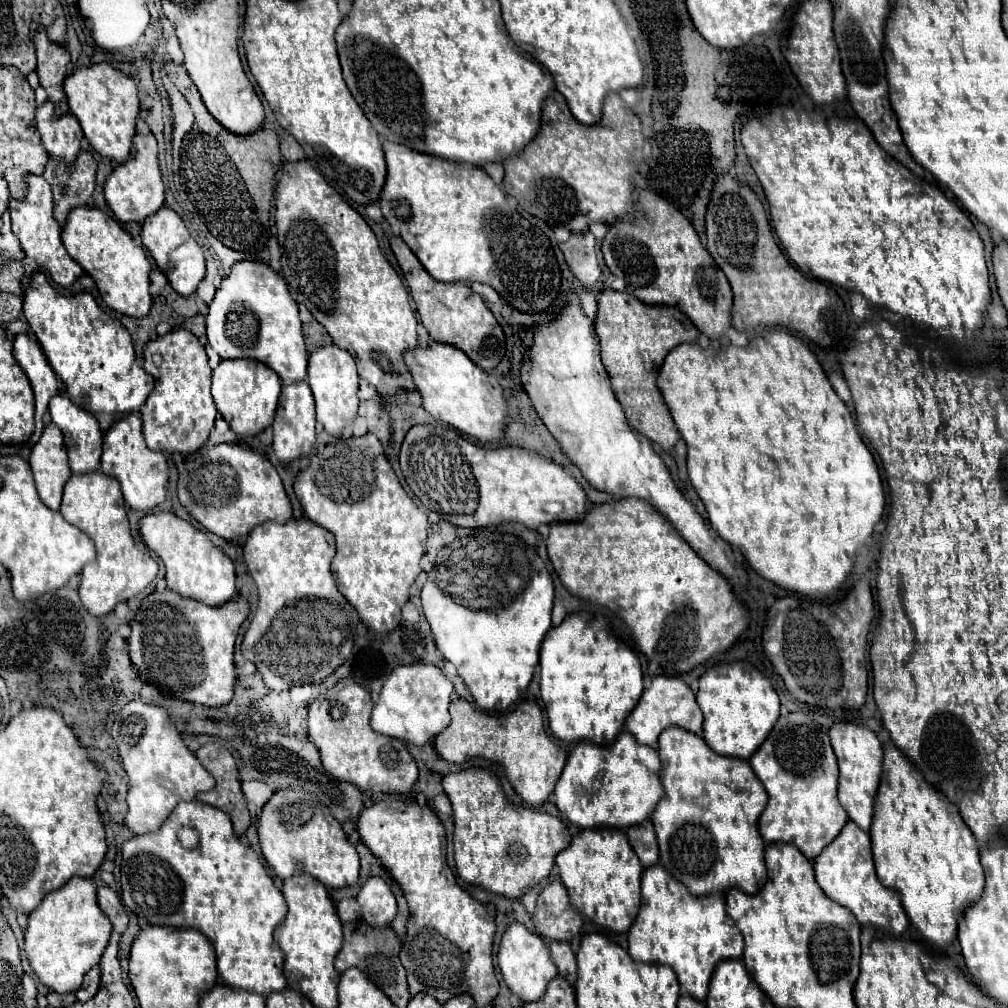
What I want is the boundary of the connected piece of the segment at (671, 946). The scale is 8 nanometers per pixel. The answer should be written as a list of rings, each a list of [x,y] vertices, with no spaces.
[[[661,865],[645,869],[641,877],[641,909],[635,917],[635,923],[629,929],[627,939],[629,939],[629,955],[633,961],[643,963],[643,965],[647,963],[669,965],[679,979],[681,991],[697,1001],[705,1001],[707,985],[715,967],[727,959],[741,959],[743,947],[745,947],[743,935],[739,933],[735,921],[731,921],[725,911],[723,893],[707,895],[707,897],[693,897]]]

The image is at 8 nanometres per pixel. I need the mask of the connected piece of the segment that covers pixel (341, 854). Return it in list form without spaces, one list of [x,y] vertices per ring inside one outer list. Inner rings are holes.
[[[281,789],[275,793],[263,807],[257,833],[267,865],[283,881],[299,873],[313,875],[329,889],[351,887],[359,881],[359,855],[355,847],[349,845],[339,821],[329,809],[303,789]]]

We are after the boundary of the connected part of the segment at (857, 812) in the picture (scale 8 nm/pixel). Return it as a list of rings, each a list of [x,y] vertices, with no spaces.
[[[853,723],[833,725],[829,737],[839,763],[839,803],[859,829],[869,831],[873,821],[873,805],[883,773],[883,745],[879,743],[873,731]]]

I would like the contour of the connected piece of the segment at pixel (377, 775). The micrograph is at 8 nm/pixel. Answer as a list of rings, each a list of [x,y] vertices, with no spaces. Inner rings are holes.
[[[341,679],[339,683],[335,683],[331,689],[321,693],[309,705],[309,717],[307,717],[309,719],[309,739],[319,749],[325,771],[331,773],[335,779],[353,783],[361,791],[375,789],[381,793],[407,793],[413,789],[413,785],[417,781],[417,765],[415,765],[413,757],[409,755],[403,741],[379,735],[369,727],[371,707],[373,707],[371,695],[361,685],[357,685],[353,679]]]

